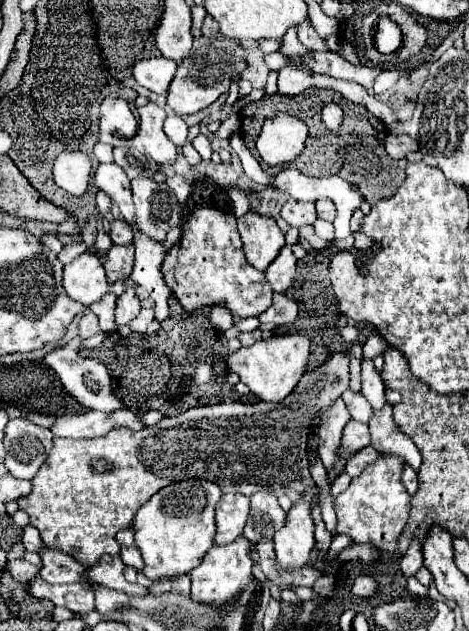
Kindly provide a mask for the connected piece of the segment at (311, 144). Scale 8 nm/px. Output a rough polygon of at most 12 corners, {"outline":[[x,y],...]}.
{"outline":[[352,103],[334,133],[316,109],[298,109],[312,129],[294,169],[338,175],[370,205],[404,183],[388,129]]}

